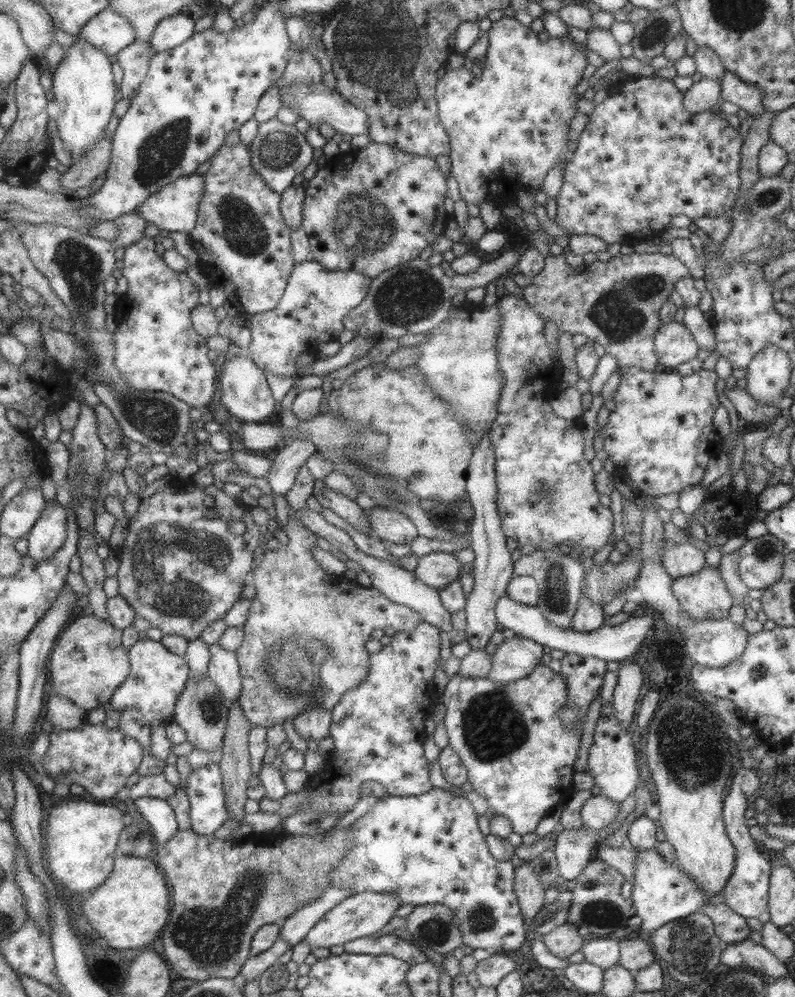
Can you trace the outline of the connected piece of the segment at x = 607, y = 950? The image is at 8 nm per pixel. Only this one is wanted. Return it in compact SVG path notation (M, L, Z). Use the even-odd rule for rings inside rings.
M589 936L580 951L584 962L593 964L601 970L618 965L619 962L619 945L611 936Z

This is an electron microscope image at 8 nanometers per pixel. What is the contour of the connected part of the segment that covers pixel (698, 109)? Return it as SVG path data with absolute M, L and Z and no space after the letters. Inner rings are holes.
M702 78L683 92L682 105L687 112L698 116L718 104L721 87L719 81Z

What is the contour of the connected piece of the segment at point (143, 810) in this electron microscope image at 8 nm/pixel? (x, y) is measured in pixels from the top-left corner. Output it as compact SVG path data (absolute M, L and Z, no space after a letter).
M139 797L132 800L137 814L143 817L151 830L155 845L162 845L178 829L174 812L166 800L155 797Z

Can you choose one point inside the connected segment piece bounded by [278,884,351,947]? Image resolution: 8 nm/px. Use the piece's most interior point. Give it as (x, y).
(293, 929)

